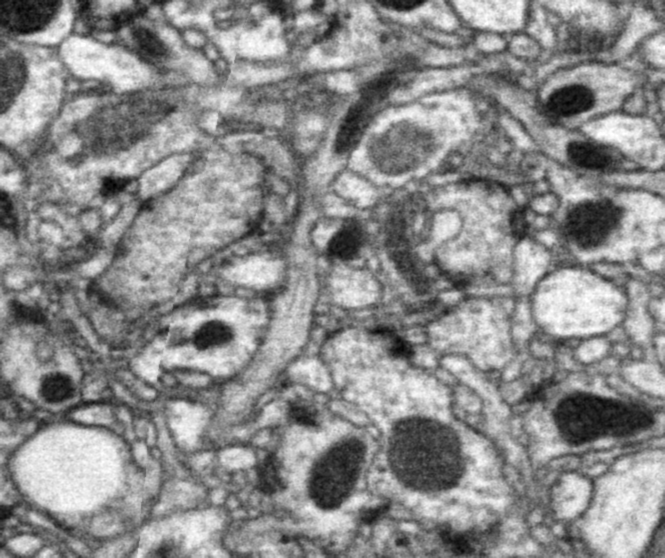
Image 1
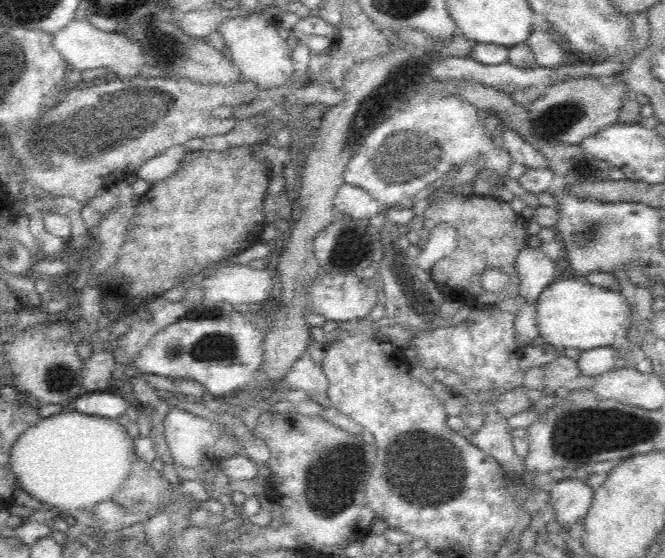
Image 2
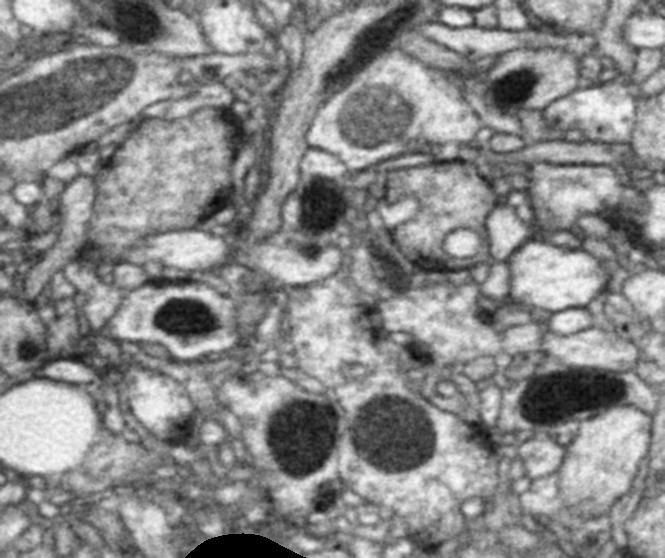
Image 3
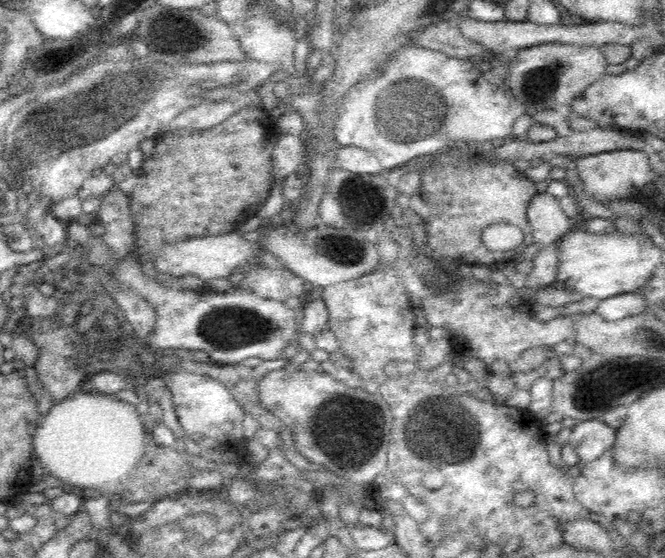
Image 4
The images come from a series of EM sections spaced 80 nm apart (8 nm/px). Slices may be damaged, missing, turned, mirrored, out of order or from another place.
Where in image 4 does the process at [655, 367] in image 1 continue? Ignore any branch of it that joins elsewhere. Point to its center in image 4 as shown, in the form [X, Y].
[638, 335]

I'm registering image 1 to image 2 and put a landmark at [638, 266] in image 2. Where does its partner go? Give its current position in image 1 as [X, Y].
[640, 255]

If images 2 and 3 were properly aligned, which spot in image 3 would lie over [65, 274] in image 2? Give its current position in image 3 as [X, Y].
[31, 240]

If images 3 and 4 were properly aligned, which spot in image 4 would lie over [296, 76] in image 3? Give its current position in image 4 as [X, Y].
[327, 76]

